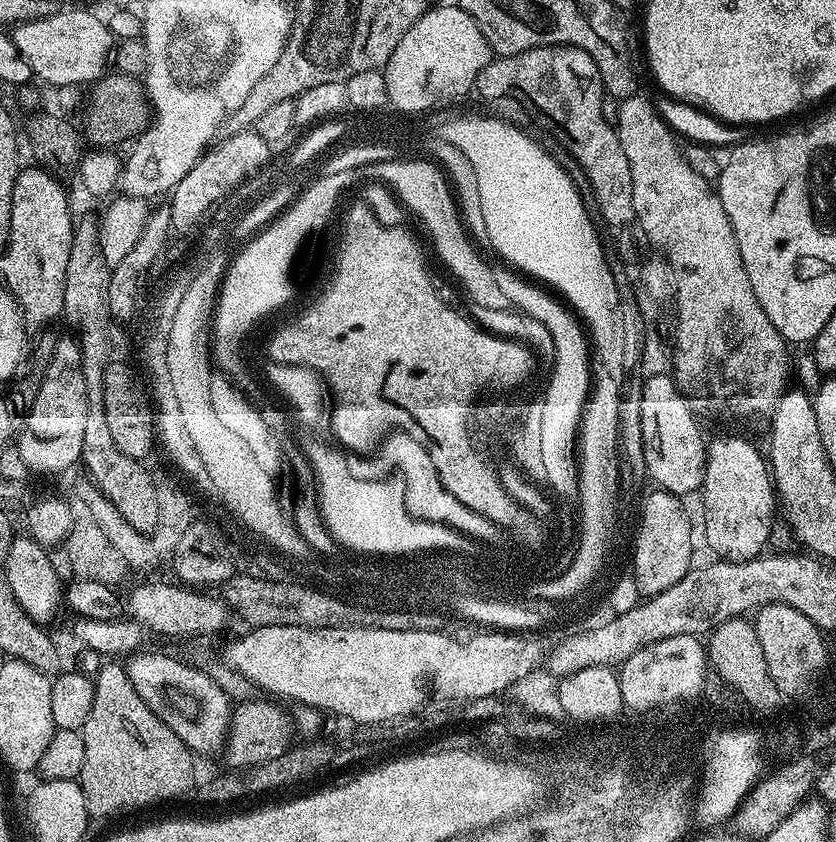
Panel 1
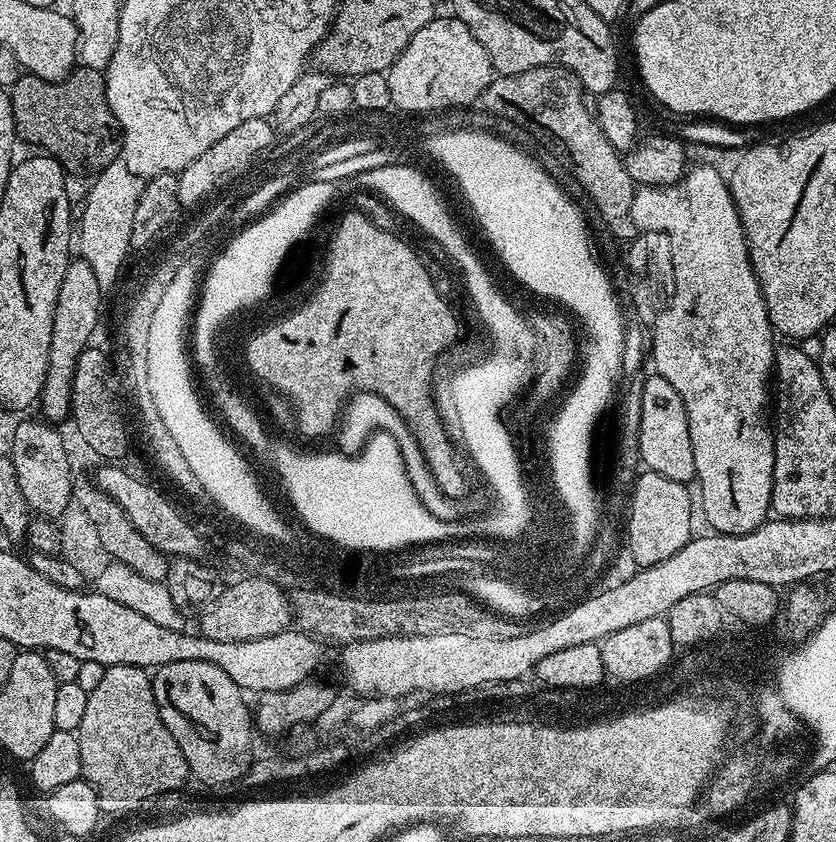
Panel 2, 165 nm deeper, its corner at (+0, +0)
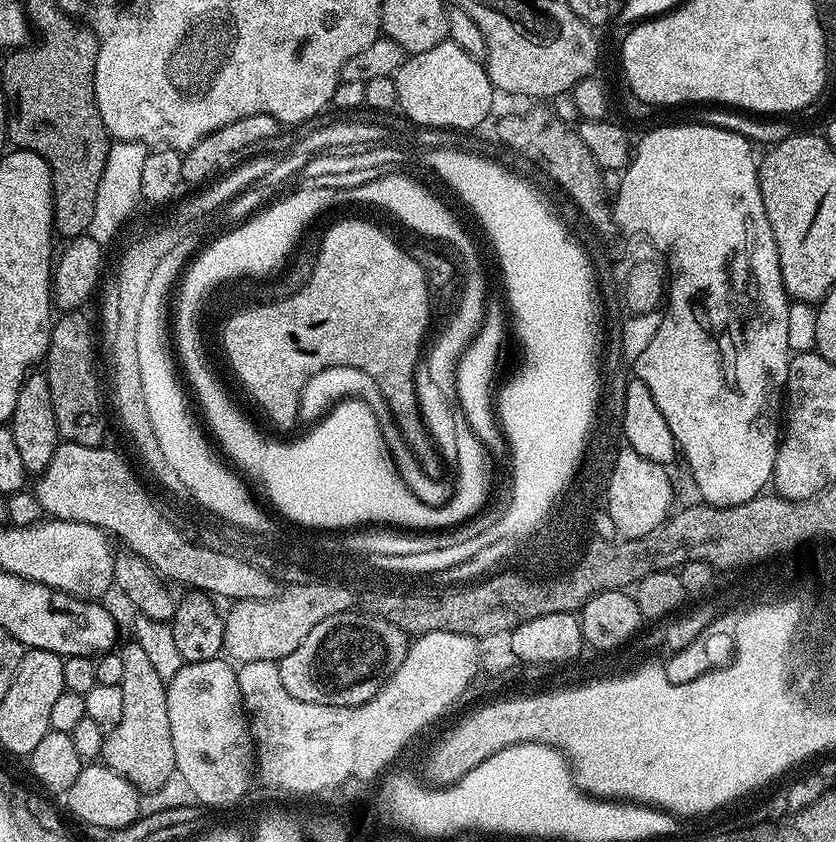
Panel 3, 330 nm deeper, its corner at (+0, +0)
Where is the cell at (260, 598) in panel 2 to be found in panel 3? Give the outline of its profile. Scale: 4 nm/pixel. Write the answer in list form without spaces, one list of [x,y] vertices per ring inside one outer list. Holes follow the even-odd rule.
[[[330,583],[289,584],[281,587],[276,596],[269,600],[237,600],[224,616],[224,652],[240,664],[259,660],[278,662],[294,651],[298,642],[302,642],[302,638],[306,638],[306,634],[310,634],[322,618],[347,612],[355,604],[346,591]]]

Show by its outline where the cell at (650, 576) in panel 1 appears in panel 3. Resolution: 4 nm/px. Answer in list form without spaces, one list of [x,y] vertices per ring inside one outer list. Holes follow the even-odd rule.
[[[631,448],[620,456],[620,464],[616,464],[616,473],[612,476],[612,487],[606,490],[608,506],[606,513],[613,519],[613,528],[625,540],[637,540],[650,534],[658,526],[662,526],[673,511],[672,480],[668,477],[669,469],[658,462],[650,462],[650,458],[642,458]]]

